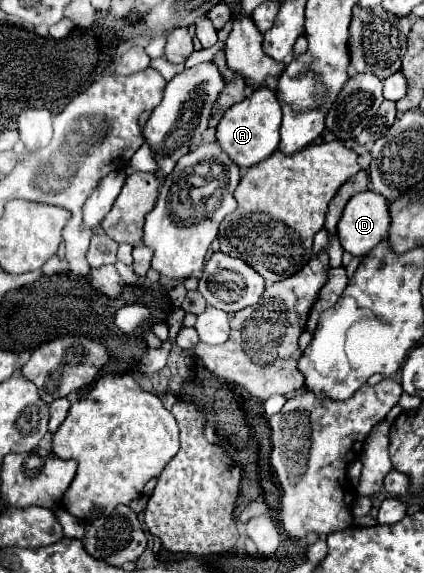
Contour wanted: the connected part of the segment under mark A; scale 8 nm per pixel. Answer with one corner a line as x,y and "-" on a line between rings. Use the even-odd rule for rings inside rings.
261,87
251,97
245,97
241,103
235,103
231,109
225,111
221,123
217,125
217,143
219,147
241,167
243,171
257,165
259,161
267,159
279,145
279,125
281,125
281,107
277,95

